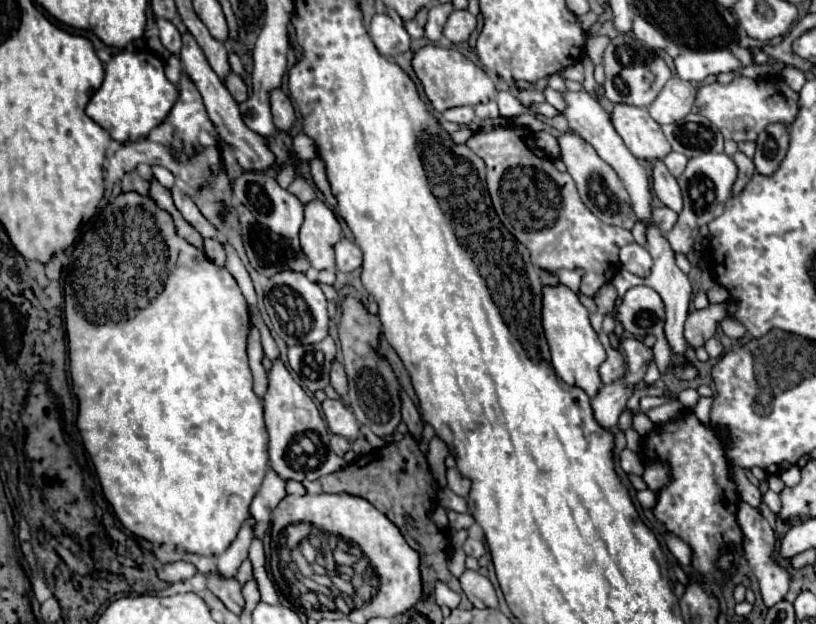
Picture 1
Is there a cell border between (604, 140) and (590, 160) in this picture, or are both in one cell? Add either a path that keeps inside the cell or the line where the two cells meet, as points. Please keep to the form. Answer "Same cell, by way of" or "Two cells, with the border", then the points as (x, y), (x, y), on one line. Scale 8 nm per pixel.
Two cells, with the border (572, 132), (591, 144), (597, 151), (597, 154), (617, 172), (617, 176), (619, 176), (627, 192), (630, 194), (632, 207), (638, 219)

